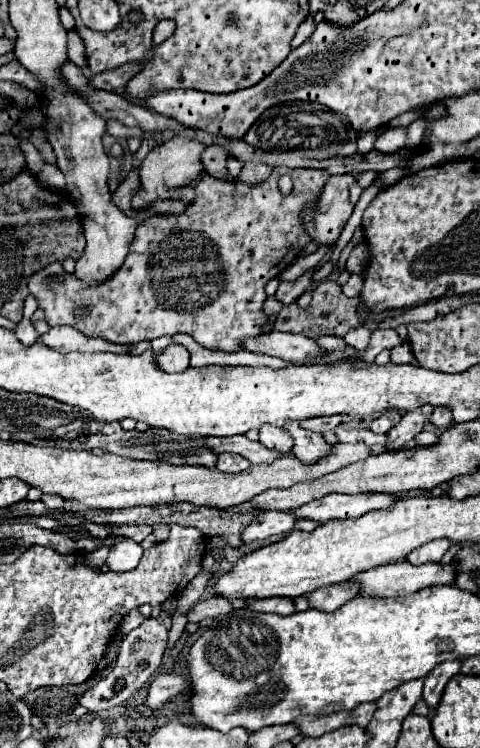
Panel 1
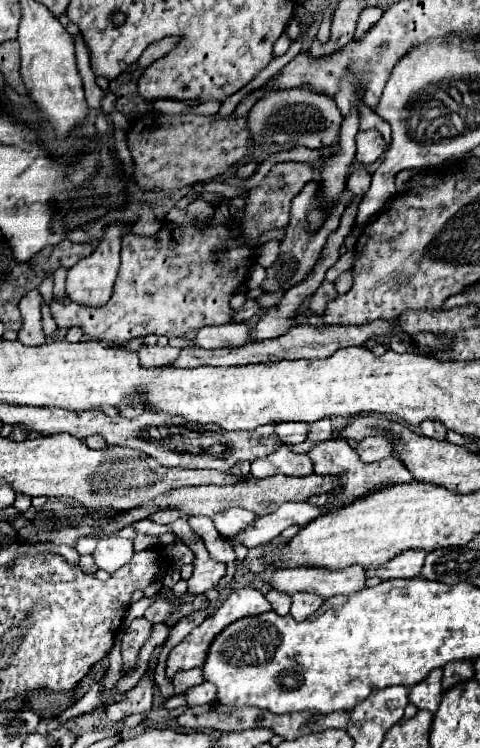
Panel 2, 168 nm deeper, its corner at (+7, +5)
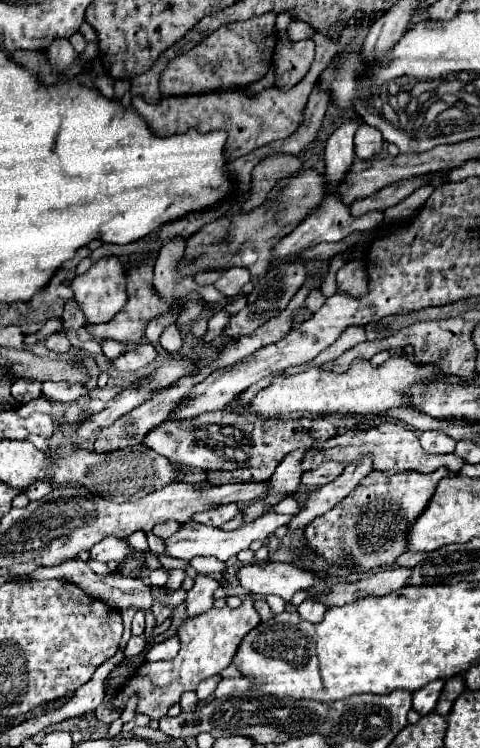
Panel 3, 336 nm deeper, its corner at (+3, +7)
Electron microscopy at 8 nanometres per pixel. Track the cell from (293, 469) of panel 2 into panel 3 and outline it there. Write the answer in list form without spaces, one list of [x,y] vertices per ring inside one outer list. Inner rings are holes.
[[[323,462],[317,470],[305,472],[301,476],[301,484],[305,484],[305,488],[311,490],[311,486],[323,486],[323,484],[331,482],[333,478],[343,474],[343,470],[345,470],[345,466],[341,466],[341,462]]]

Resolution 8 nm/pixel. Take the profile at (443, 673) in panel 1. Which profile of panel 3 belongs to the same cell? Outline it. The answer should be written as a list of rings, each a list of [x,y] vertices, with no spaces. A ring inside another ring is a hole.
[[[429,682],[425,690],[417,690],[417,694],[413,694],[413,710],[419,712],[421,716],[433,712],[437,698],[441,694],[441,688],[443,688],[443,682]]]

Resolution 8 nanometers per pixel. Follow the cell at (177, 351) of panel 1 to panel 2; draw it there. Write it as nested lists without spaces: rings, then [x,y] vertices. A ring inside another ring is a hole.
[[[141,346],[139,348],[139,358],[141,358],[141,364],[145,368],[151,368],[151,366],[169,366],[177,360],[179,356],[179,348],[171,348],[171,346]]]

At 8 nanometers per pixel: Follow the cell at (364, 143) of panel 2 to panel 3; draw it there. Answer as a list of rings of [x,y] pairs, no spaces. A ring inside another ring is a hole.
[[[363,123],[355,132],[355,156],[357,158],[375,158],[383,149],[382,134],[376,128]]]

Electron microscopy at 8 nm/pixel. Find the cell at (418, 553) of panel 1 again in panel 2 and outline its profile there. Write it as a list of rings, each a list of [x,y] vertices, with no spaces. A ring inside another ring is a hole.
[[[411,550],[411,552],[403,552],[401,556],[395,556],[393,560],[385,562],[381,568],[375,570],[375,576],[383,578],[383,580],[391,580],[391,578],[415,578],[419,576],[423,562],[425,562],[427,552],[421,550]]]

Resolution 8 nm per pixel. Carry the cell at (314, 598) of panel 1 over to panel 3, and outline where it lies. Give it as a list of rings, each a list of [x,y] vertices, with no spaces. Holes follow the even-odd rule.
[[[305,600],[303,604],[299,604],[297,612],[303,620],[307,622],[321,622],[321,618],[325,616],[325,606],[321,602],[315,602],[315,600]]]

